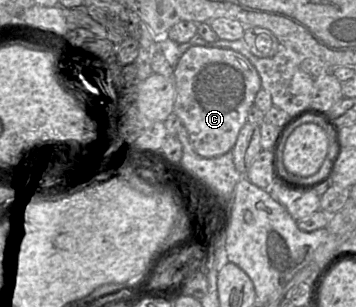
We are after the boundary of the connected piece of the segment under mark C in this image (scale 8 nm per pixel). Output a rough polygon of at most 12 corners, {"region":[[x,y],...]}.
{"region":[[193,46],[172,78],[195,153],[231,152],[261,89],[231,49]]}

